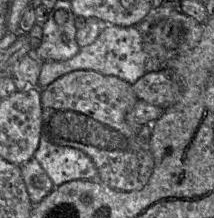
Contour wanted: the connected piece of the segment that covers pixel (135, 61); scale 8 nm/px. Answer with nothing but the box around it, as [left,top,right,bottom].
[39,24,149,88]

